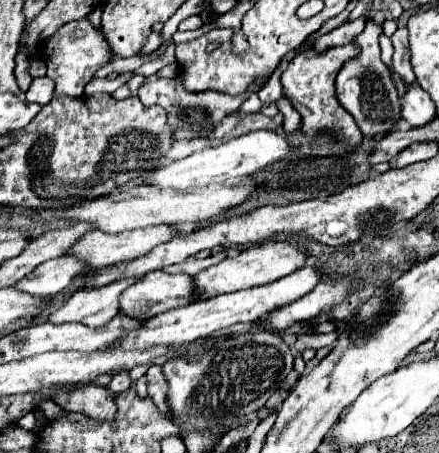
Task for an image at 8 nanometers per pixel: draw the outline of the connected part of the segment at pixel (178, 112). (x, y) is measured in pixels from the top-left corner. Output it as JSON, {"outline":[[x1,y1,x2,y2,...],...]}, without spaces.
{"outline":[[150,76,146,78,144,86,138,90,138,98,144,106,162,106,168,114,168,128,172,132,172,140,180,142,180,140,194,140,194,138,202,138,208,136,206,132,212,132,226,116,240,112,240,104,252,94,258,92,264,84,268,82,268,78,260,78,258,82,254,82,250,86,250,90,242,96,228,96,228,94,214,94,214,92,188,92,176,78,168,80,168,78,158,78,158,76]]}

